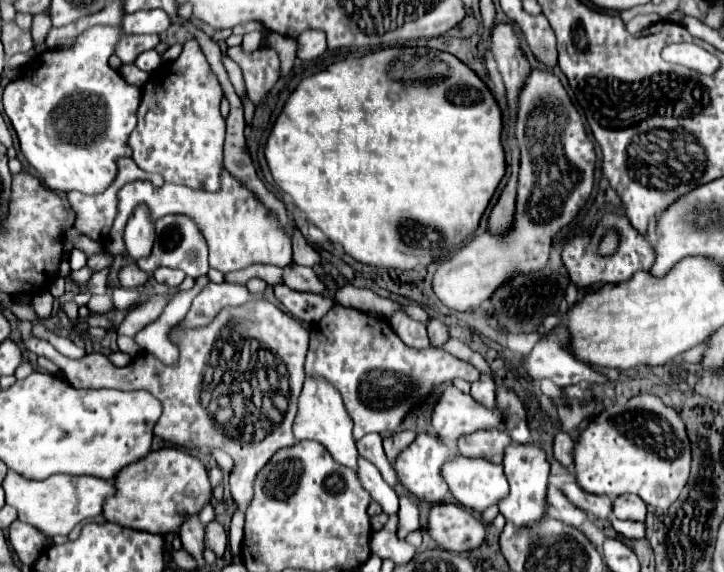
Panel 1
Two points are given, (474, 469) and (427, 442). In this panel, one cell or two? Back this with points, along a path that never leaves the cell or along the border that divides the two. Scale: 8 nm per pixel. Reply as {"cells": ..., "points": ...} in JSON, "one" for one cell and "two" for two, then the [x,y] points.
{"cells":"two","points":[[451,500],[449,487],[445,482],[444,476],[442,475],[442,467],[447,462],[457,459],[460,455]]}

